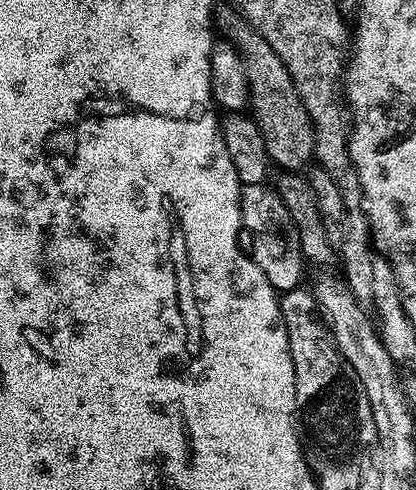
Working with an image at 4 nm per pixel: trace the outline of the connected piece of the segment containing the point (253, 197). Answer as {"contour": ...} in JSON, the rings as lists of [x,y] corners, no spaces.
{"contour":[[[270,184],[243,186],[240,216],[243,231],[251,230],[254,233],[252,257],[260,272],[268,276],[268,284],[279,292],[299,289],[303,282],[302,270],[298,265],[304,262],[300,252],[300,236],[296,236],[296,224],[292,224],[292,216],[288,216],[288,208],[284,208],[284,200],[280,200],[277,189]]]}

